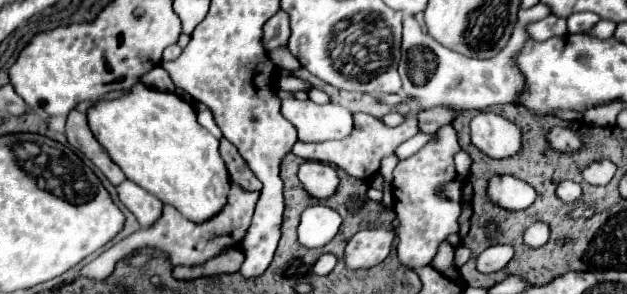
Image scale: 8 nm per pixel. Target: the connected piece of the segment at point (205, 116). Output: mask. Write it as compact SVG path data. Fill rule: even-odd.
M196 103L196 113L198 113L198 121L200 121L200 125L204 125L216 139L222 139L222 131L218 129L218 125L216 125L216 121L214 121L210 109L204 107L204 103Z

